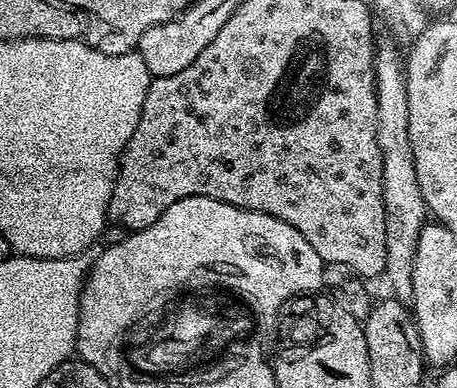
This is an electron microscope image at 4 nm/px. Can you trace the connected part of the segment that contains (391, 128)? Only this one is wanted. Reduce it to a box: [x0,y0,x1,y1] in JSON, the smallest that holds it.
[374,42,428,303]

